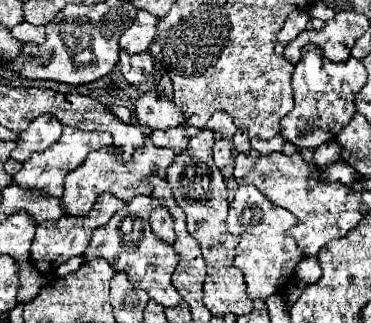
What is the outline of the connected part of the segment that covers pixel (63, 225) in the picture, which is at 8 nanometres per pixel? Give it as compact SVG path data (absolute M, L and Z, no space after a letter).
M100 195L94 203L94 207L86 213L86 215L80 215L80 217L72 217L72 215L66 215L58 221L42 221L38 223L38 231L36 231L36 239L32 243L32 265L42 273L42 275L52 275L56 273L56 269L66 263L68 259L76 257L76 255L84 255L84 251L88 249L90 245L90 237L92 237L92 231L102 227L104 223L110 221L110 217L124 207L124 201L114 197L114 195Z

